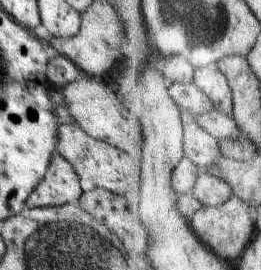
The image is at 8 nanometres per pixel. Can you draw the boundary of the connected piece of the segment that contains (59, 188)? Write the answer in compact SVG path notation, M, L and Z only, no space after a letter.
M60 154L52 156L46 175L26 198L26 208L77 203L81 194L79 178L72 164Z

